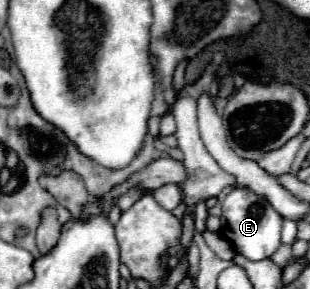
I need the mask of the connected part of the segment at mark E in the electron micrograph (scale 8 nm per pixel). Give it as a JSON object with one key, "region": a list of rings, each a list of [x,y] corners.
{"region":[[[233,188],[221,208],[221,236],[233,244],[235,252],[249,260],[265,260],[281,246],[283,218],[263,196],[257,196],[247,188]]]}

